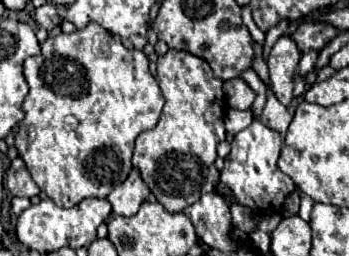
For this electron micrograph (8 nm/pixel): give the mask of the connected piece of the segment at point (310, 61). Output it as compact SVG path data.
M313 50L301 53L297 70L295 70L295 78L299 76L305 77L309 72L312 72L315 69L318 54L319 51Z

